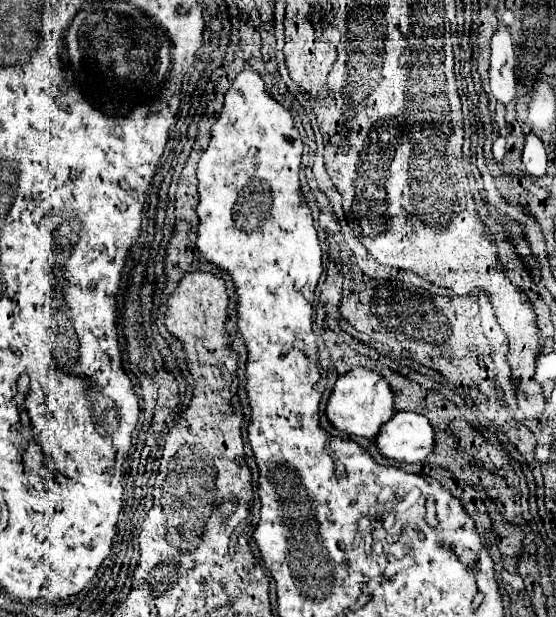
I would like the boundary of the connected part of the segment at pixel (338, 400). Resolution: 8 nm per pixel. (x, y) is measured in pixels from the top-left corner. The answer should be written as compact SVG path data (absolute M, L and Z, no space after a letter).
M356 367L338 377L334 391L328 399L326 417L328 421L346 435L374 439L380 427L394 415L394 393L392 387L376 371L366 367Z

